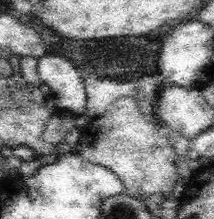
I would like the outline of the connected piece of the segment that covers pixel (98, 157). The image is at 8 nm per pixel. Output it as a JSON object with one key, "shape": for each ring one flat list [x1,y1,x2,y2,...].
{"shape":[[131,96,119,98,107,107,107,112,80,128,81,138,75,146,75,154,115,173,123,182,126,195,167,196,180,178,174,163,176,153,169,141,172,130,161,126,157,119,154,123,147,121,137,103]]}

